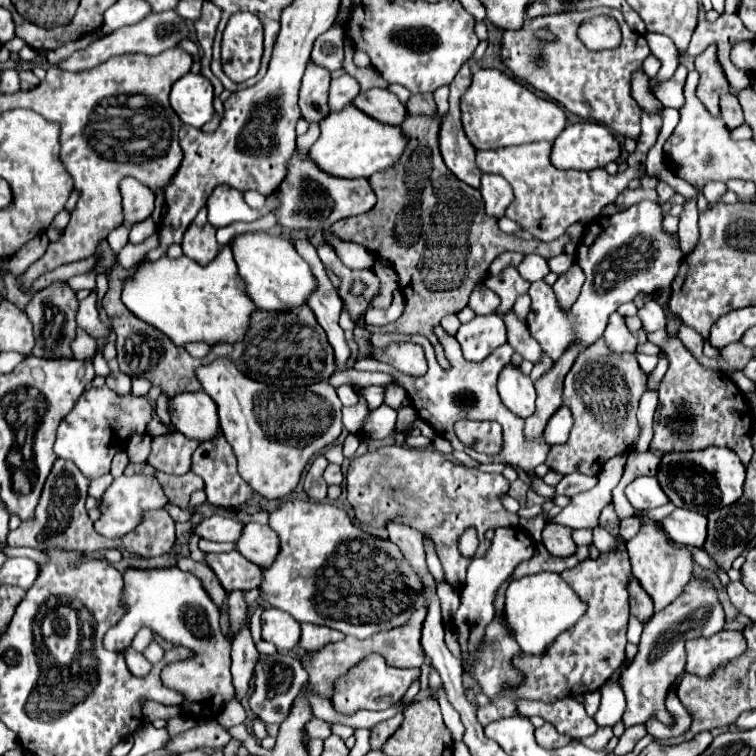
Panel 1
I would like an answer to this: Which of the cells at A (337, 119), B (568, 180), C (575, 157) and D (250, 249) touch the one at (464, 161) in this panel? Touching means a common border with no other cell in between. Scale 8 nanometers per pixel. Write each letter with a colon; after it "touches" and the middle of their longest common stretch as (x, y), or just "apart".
A: apart
B: touches (477, 164)
C: apart
D: apart

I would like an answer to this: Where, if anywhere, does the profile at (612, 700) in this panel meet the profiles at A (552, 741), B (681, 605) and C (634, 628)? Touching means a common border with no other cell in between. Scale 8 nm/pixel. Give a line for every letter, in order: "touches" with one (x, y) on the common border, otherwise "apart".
A: apart
B: touches (624, 695)
C: apart

